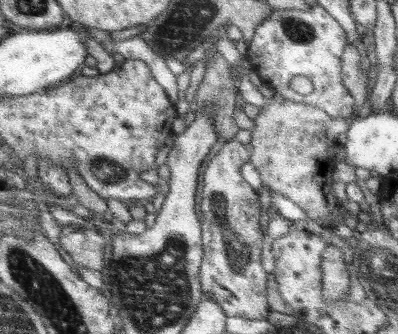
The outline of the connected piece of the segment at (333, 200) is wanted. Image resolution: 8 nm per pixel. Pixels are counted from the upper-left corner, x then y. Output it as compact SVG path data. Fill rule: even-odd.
M348 45L343 52L343 84L355 99L354 113L350 117L332 117L315 105L288 100L280 103L272 98L253 119L255 128L251 130L249 162L259 172L263 184L298 204L312 220L324 219L324 225L330 228L340 226L338 222L346 216L344 203L347 201L340 201L332 194L334 164L330 164L328 150L336 144L336 136L345 133L359 117L358 111L367 106L369 76L368 71L360 69L360 62L356 46Z

